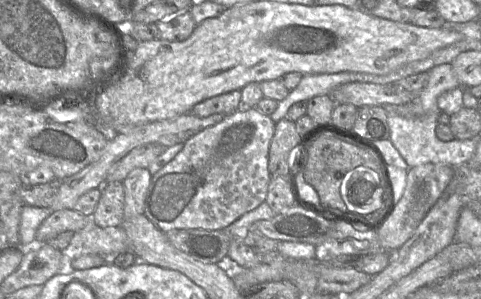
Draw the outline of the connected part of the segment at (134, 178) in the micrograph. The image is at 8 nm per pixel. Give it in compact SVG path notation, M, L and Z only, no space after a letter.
M139 168L132 171L122 182L125 195L124 218L144 213L145 197L151 178L148 169Z

